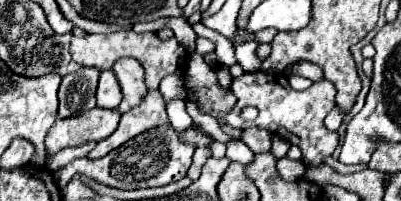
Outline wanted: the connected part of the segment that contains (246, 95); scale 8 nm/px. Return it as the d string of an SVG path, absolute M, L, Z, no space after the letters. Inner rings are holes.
M249 72L243 74L241 78L235 78L231 84L233 94L237 96L237 104L231 110L231 114L227 116L229 126L233 128L267 128L273 134L279 134L281 138L289 140L291 144L299 146L303 152L303 163L307 167L316 167L333 154L333 150L337 148L339 136L335 132L329 132L323 124L325 116L331 112L333 102L335 102L335 86L327 80L315 82L311 88L297 92L293 88L289 88L287 76L283 72ZM245 106L255 106L259 110L259 116L253 122L247 122L241 118L241 110Z

